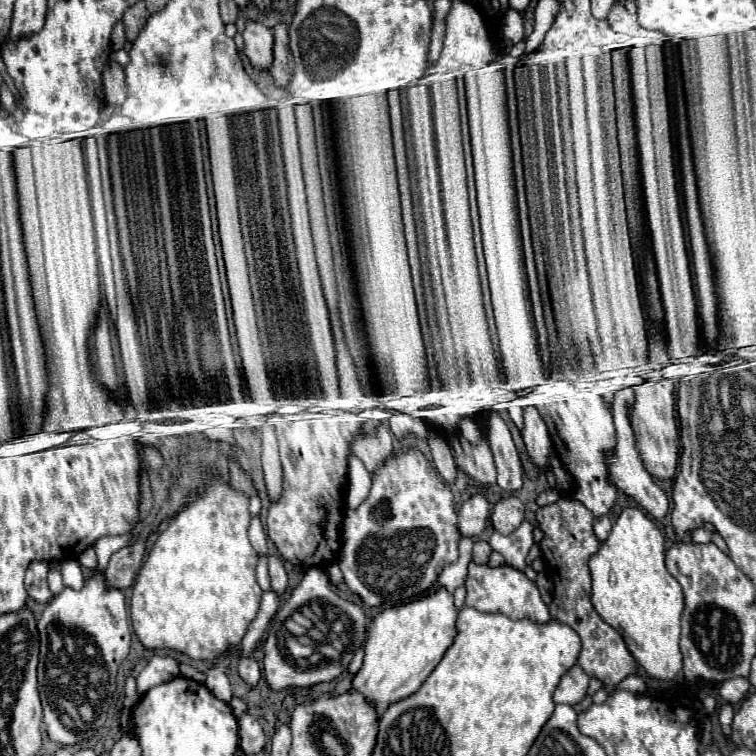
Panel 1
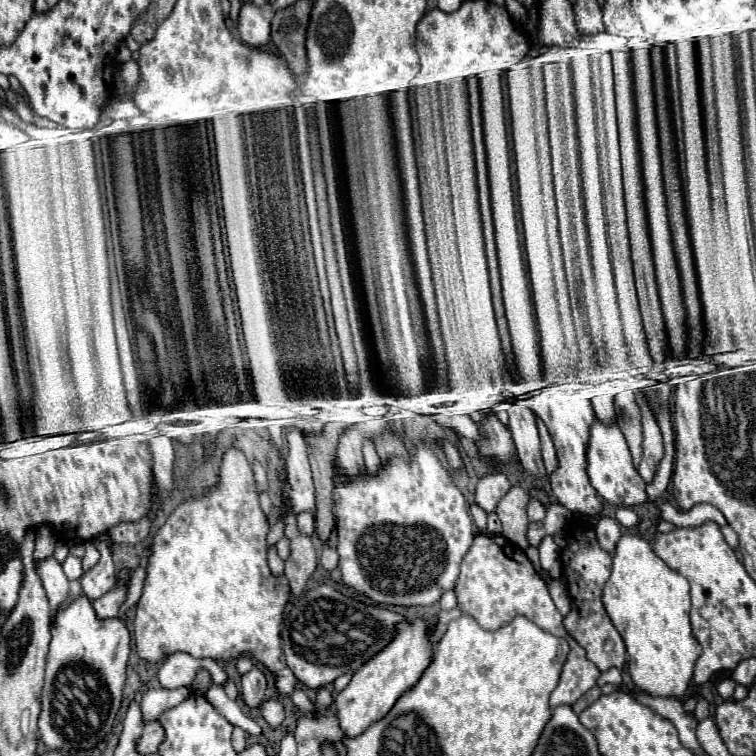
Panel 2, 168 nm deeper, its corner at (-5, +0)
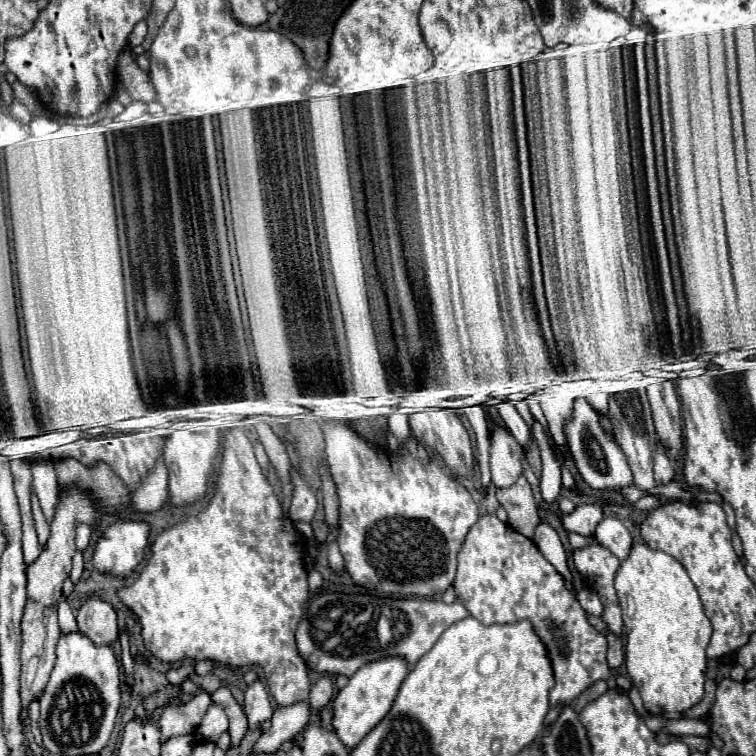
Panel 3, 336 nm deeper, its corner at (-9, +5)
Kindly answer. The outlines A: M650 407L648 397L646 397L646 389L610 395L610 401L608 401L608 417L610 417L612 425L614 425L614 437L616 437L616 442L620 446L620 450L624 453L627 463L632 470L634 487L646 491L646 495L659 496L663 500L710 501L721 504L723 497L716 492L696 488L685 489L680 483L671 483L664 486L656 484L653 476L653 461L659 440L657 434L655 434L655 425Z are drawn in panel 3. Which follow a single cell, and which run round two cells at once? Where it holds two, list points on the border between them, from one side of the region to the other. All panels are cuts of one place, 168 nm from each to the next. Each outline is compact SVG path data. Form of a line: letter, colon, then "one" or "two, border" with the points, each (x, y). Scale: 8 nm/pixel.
A: one

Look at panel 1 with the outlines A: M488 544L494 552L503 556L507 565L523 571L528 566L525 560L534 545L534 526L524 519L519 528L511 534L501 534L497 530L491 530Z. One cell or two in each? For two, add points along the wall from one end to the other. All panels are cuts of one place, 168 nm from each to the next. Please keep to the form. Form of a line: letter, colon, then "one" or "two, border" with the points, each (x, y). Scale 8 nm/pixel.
A: one

